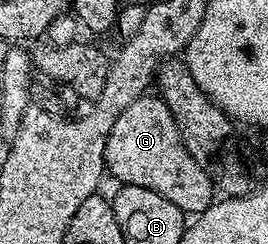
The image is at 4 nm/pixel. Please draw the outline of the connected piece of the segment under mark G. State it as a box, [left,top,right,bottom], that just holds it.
[105,93,216,213]

